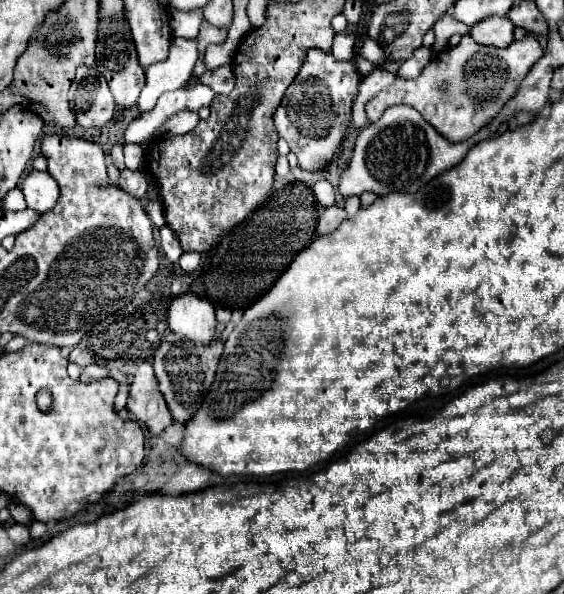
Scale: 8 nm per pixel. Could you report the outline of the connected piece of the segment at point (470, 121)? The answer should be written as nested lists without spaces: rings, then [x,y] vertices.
[[[462,36],[458,46],[448,46],[438,52],[422,74],[414,80],[394,80],[388,88],[376,94],[366,104],[368,118],[380,118],[382,112],[394,104],[416,108],[426,122],[430,122],[446,140],[464,142],[492,122],[510,98],[518,92],[520,82],[528,70],[542,58],[544,50],[534,36],[514,40],[506,48],[476,44],[470,36]]]

